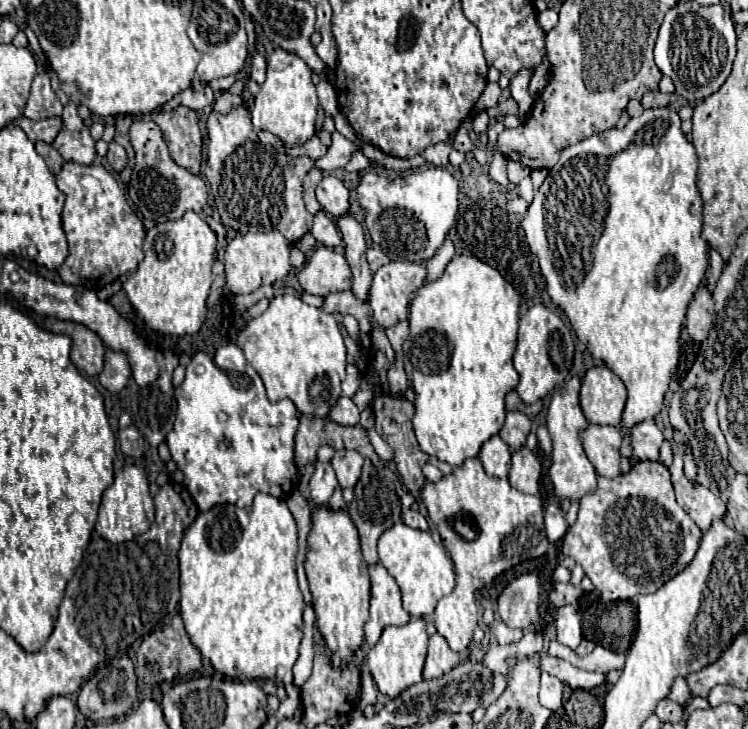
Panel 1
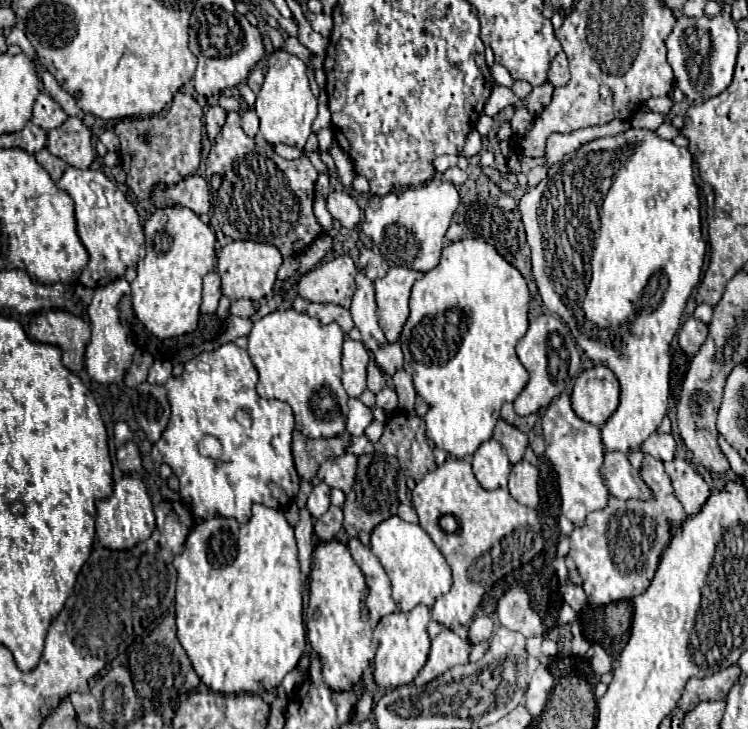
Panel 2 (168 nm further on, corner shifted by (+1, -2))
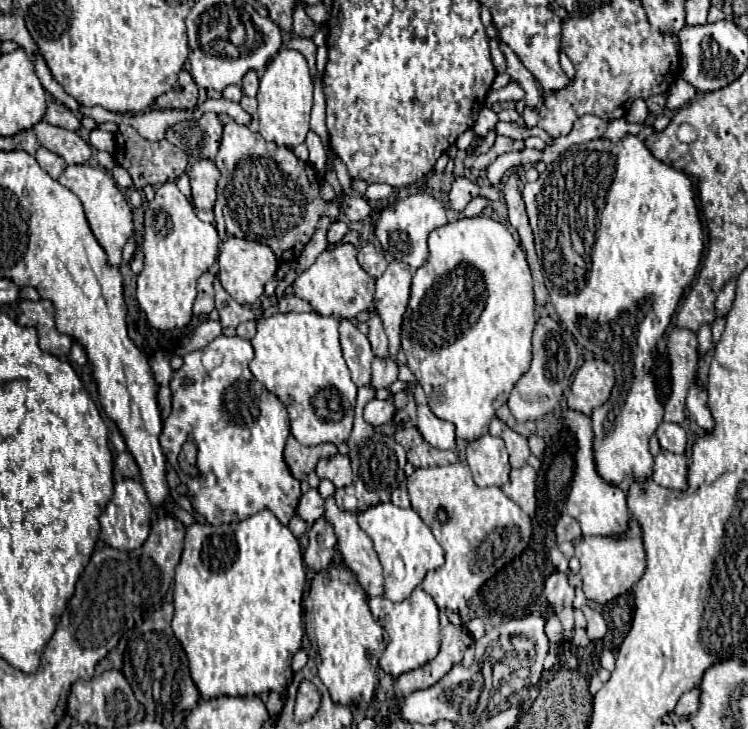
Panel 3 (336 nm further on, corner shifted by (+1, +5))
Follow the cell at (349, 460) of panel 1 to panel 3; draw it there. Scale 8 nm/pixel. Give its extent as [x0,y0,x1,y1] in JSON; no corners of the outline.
[316,455,352,487]

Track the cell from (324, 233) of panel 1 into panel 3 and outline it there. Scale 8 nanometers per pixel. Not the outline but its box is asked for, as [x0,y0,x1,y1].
[306,131,326,175]

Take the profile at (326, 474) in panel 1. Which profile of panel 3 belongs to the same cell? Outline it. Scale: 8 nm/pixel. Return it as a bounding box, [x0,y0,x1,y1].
[296,489,324,525]

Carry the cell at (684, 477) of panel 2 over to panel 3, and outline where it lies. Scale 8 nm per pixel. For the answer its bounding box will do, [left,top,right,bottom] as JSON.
[654,451,688,491]

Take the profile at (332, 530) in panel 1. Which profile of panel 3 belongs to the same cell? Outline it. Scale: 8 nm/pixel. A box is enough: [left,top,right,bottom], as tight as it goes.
[304,563,384,703]

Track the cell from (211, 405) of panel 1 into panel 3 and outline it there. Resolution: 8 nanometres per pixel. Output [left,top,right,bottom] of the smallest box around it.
[160,335,300,525]

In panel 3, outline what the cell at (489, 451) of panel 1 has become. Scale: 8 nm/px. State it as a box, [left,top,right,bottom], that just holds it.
[466,435,510,487]

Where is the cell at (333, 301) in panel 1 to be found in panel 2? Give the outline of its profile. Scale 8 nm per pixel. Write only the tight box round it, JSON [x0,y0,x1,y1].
[292,296,354,332]

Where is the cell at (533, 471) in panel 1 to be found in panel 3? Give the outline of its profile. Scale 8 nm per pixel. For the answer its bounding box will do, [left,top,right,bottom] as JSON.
[502,465,536,517]

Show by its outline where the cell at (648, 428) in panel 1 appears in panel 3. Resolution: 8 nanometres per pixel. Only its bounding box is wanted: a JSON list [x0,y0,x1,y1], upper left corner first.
[658,423,686,453]

